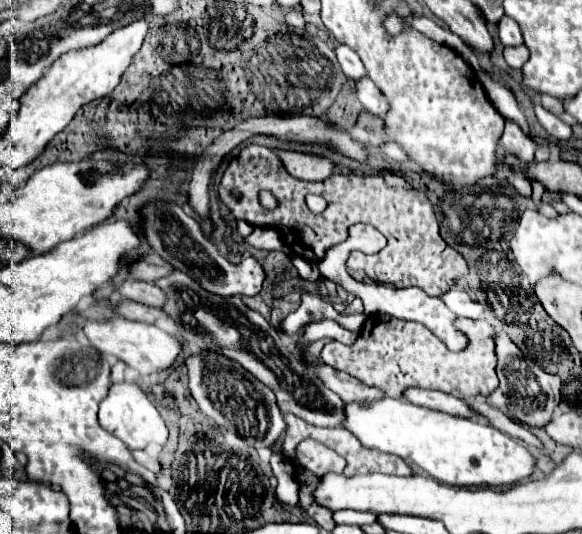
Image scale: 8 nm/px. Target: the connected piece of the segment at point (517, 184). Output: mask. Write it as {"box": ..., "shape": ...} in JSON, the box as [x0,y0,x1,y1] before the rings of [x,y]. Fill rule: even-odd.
{"box":[501,165,531,197],"shape":[[[501,165],[501,173],[509,179],[509,183],[511,183],[523,197],[531,197],[531,183],[529,183],[523,175],[515,175],[515,173],[511,173],[505,165]]]}

